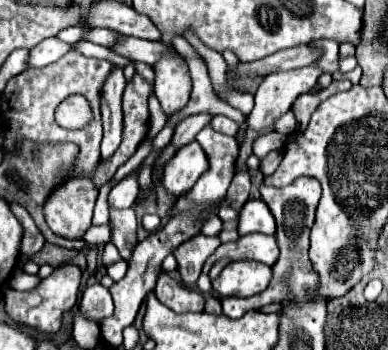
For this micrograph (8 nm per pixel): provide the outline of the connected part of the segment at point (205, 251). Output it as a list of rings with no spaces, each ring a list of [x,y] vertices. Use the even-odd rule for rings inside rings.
[[[198,233],[196,237],[188,239],[174,251],[174,257],[178,261],[180,279],[188,281],[188,283],[184,283],[186,287],[192,287],[192,289],[196,287],[204,261],[218,249],[218,245],[220,245],[218,237],[206,237],[202,233]]]

